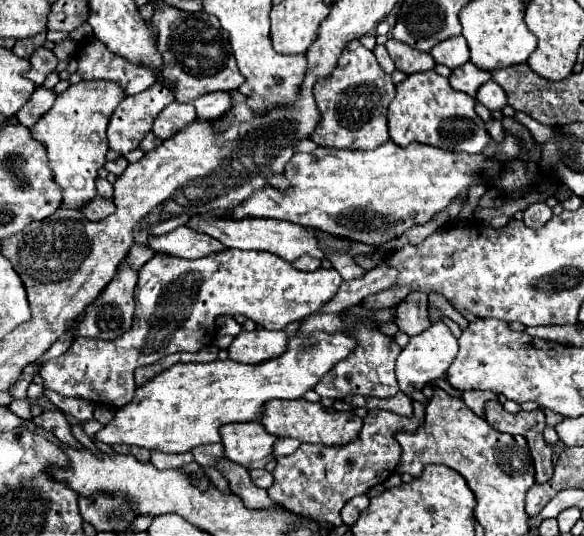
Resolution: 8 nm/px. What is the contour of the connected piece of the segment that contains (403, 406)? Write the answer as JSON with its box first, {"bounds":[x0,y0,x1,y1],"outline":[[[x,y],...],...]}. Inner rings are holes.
{"bounds":[366,393,412,417],"outline":[[[398,393],[388,399],[376,399],[376,397],[366,397],[366,409],[388,409],[398,415],[410,417],[412,415],[412,399],[406,393]]]}

